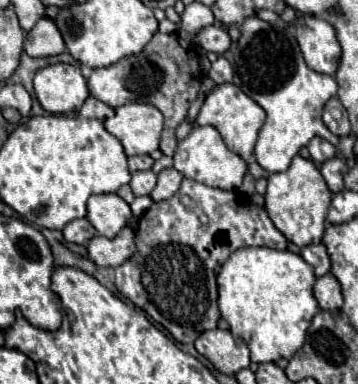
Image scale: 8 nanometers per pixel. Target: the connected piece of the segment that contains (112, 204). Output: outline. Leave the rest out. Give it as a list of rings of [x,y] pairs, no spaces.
[[[98,194],[88,200],[86,218],[100,236],[114,238],[132,218],[132,210],[118,194]]]

